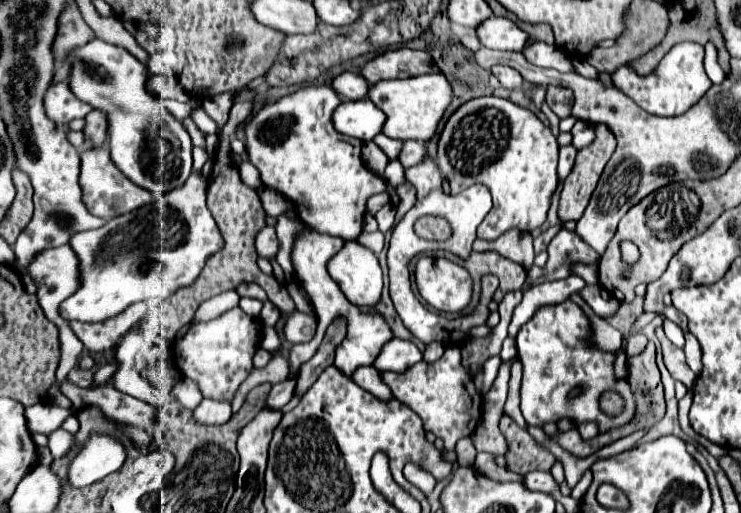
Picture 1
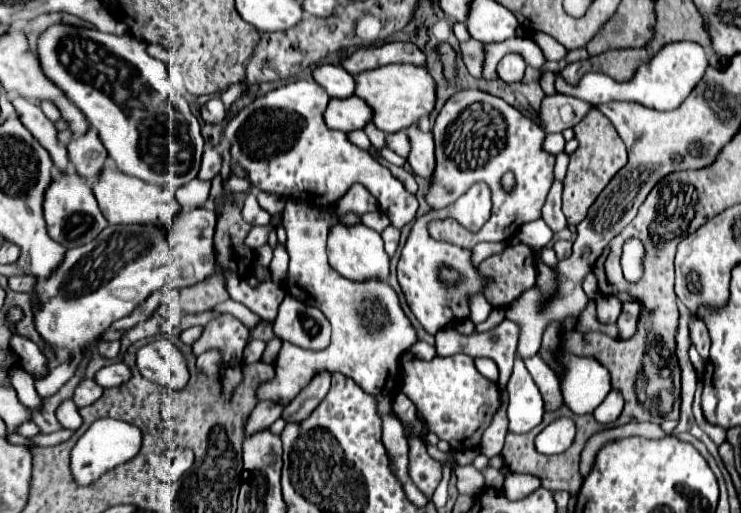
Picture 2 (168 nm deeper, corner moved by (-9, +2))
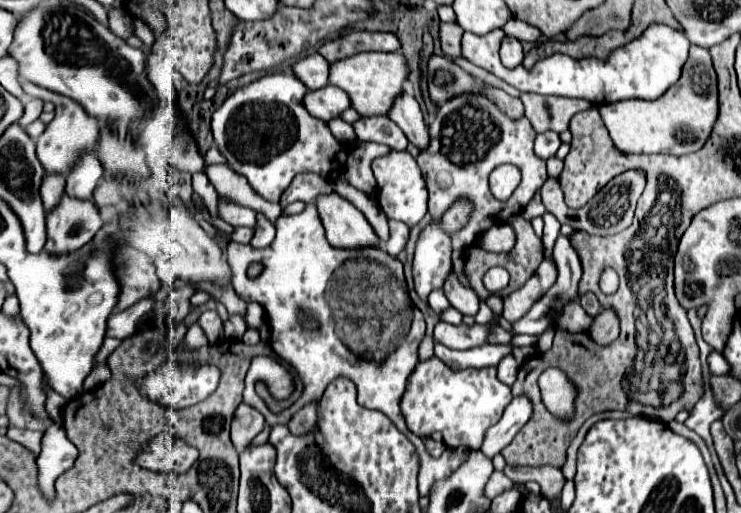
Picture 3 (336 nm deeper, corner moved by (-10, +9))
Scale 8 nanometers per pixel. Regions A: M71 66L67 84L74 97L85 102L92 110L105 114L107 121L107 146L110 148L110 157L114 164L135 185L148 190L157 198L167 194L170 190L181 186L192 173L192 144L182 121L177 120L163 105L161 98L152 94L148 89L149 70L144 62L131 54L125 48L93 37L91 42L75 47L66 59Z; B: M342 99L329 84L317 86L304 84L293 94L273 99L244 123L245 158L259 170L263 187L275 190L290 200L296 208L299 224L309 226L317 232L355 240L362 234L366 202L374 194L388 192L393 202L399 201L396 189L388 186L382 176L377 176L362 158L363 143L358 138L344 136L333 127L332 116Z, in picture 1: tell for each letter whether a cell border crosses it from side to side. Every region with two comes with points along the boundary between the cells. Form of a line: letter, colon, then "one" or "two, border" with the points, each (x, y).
A: one
B: one

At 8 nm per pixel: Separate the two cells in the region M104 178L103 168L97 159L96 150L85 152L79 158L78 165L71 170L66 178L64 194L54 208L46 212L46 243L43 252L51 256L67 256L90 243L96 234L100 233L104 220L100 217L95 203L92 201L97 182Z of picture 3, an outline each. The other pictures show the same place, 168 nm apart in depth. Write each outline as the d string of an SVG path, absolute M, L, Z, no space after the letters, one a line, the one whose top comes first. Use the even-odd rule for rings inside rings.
M96 150L85 152L66 178L64 194L74 200L92 200L97 182L104 178Z
M63 194L59 204L46 212L46 243L43 252L67 256L90 243L105 222L92 200L74 200Z

